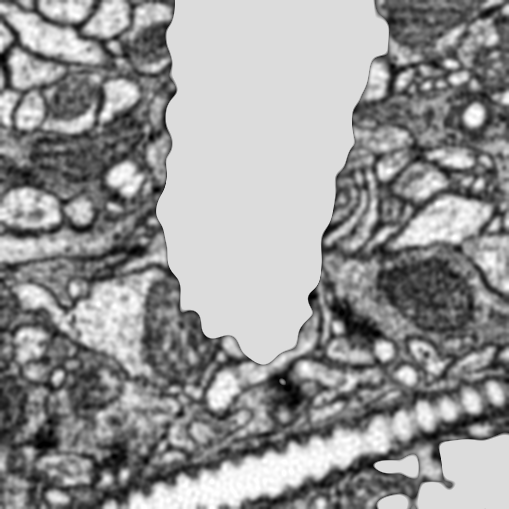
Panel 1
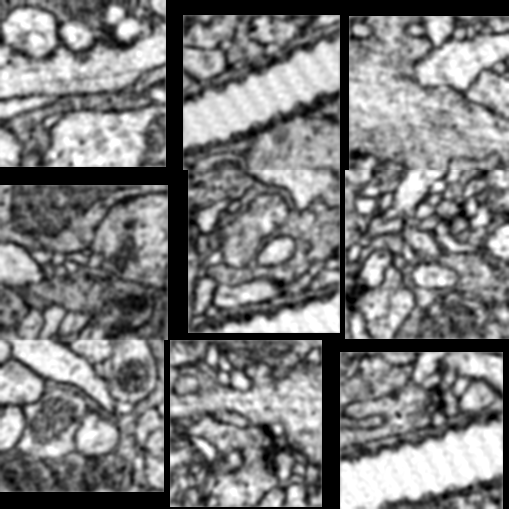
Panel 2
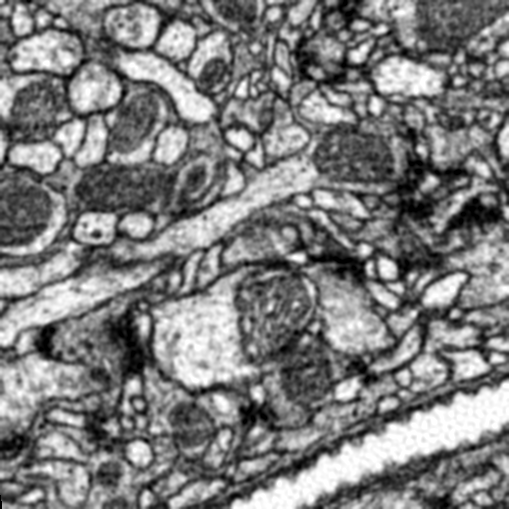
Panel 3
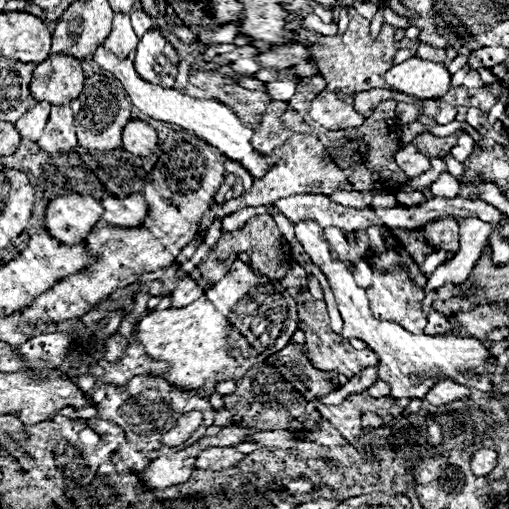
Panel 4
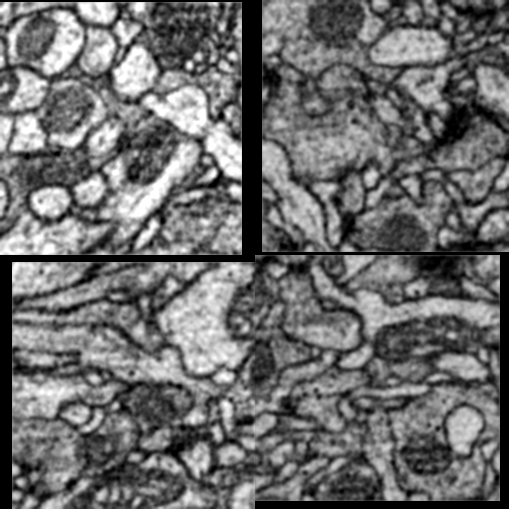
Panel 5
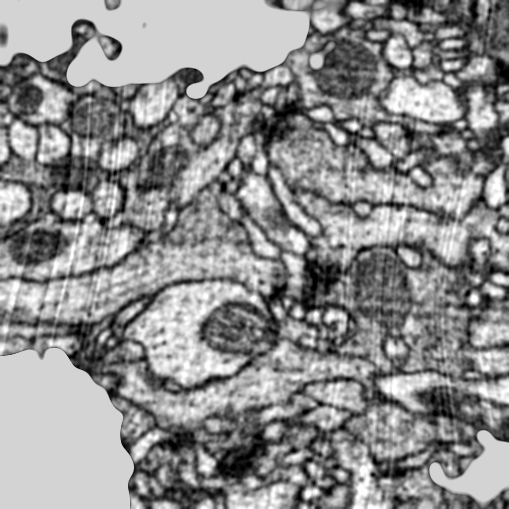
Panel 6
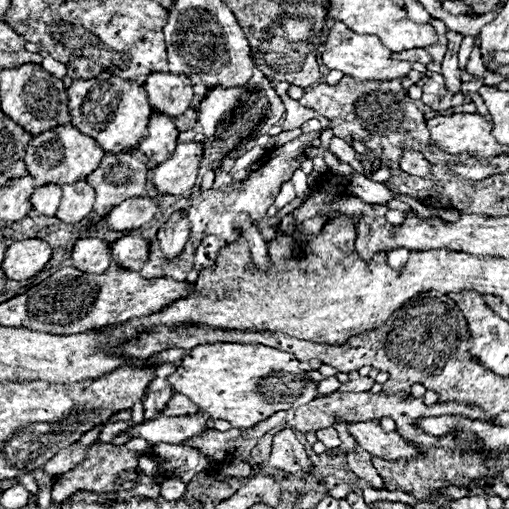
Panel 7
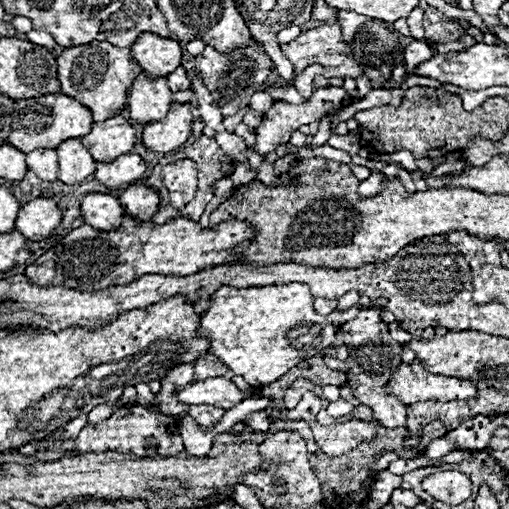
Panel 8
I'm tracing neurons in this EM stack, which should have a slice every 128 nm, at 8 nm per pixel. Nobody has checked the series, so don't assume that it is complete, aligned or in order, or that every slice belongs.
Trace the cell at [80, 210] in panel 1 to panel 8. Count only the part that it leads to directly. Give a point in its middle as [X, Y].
[142, 201]

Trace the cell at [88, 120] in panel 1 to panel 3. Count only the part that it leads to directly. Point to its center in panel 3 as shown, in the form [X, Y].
[135, 126]

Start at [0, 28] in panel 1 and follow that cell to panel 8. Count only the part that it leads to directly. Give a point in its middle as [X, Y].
[19, 69]

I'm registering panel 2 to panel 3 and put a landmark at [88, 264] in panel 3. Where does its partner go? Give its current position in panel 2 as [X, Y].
[22, 72]

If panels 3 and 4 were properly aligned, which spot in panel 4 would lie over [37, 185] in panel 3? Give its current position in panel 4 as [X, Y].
[2, 160]

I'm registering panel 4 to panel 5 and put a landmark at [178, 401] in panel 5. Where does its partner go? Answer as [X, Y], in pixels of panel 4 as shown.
[170, 407]

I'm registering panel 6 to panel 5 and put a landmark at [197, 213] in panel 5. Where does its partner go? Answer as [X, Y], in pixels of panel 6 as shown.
[202, 231]

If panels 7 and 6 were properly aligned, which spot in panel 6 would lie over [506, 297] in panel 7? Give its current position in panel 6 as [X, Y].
[454, 265]

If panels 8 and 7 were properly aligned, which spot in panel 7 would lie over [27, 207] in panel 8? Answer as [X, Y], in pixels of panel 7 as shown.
[19, 247]

